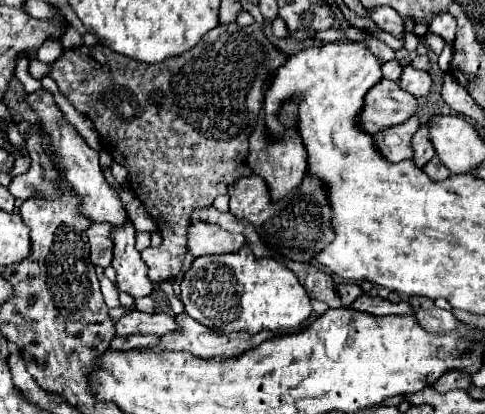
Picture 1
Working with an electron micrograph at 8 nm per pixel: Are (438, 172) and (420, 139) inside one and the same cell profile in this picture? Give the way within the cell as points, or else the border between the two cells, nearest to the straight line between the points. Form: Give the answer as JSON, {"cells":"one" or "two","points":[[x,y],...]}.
{"cells":"two","points":[[422,168],[434,156],[436,156]]}

